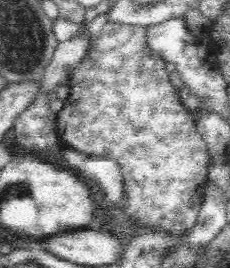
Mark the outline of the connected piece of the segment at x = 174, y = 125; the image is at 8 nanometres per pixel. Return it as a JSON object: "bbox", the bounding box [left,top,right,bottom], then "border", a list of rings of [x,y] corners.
{"bbox":[56,21,210,250],"border":[[[107,21],[99,40],[90,46],[83,60],[69,77],[69,96],[61,112],[56,114],[58,142],[82,152],[114,160],[120,168],[124,184],[124,201],[115,213],[103,210],[110,232],[118,238],[125,250],[129,230],[133,226],[146,226],[162,230],[172,236],[183,236],[195,228],[206,193],[210,158],[205,141],[197,133],[193,116],[179,100],[179,91],[173,88],[165,71],[165,60],[148,48],[147,27]]]}

